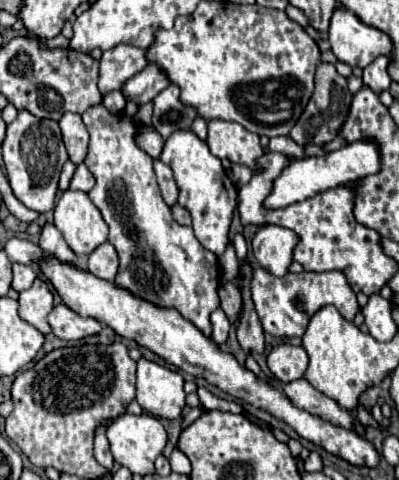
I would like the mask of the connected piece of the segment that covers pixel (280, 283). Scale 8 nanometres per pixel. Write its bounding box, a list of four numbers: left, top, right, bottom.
[251,268,361,338]

